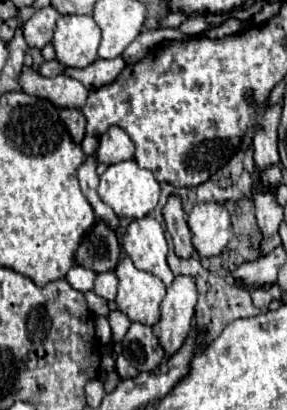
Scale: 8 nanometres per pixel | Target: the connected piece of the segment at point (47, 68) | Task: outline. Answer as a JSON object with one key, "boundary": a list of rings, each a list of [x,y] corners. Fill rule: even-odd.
{"boundary":[[[51,60],[51,62],[45,62],[45,64],[39,68],[39,74],[53,78],[53,76],[65,74],[65,68],[67,68],[67,66],[65,66],[65,64],[61,64],[59,60]]]}

